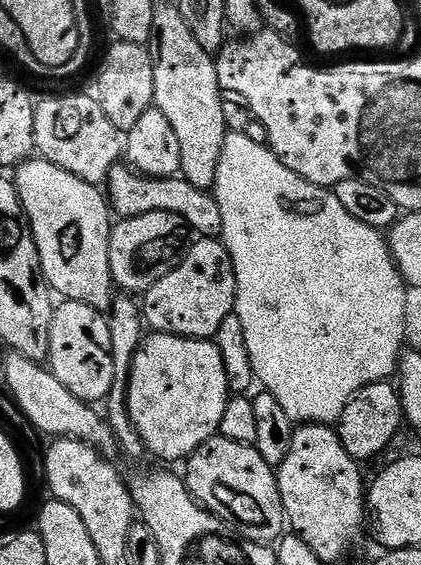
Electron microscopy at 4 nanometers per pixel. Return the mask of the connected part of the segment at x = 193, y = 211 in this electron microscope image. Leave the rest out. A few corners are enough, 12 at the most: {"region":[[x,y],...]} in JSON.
{"region":[[114,164],[105,195],[116,217],[177,214],[203,238],[223,234],[221,206],[179,176]]}

